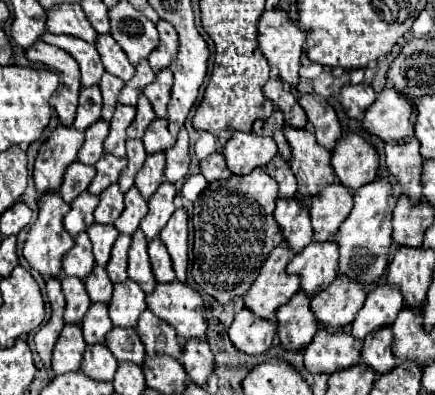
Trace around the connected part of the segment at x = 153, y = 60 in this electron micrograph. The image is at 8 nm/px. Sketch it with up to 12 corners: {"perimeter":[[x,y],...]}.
{"perimeter":[[158,21],[158,47],[148,55],[154,71],[170,67],[176,57],[176,31],[168,21]]}

